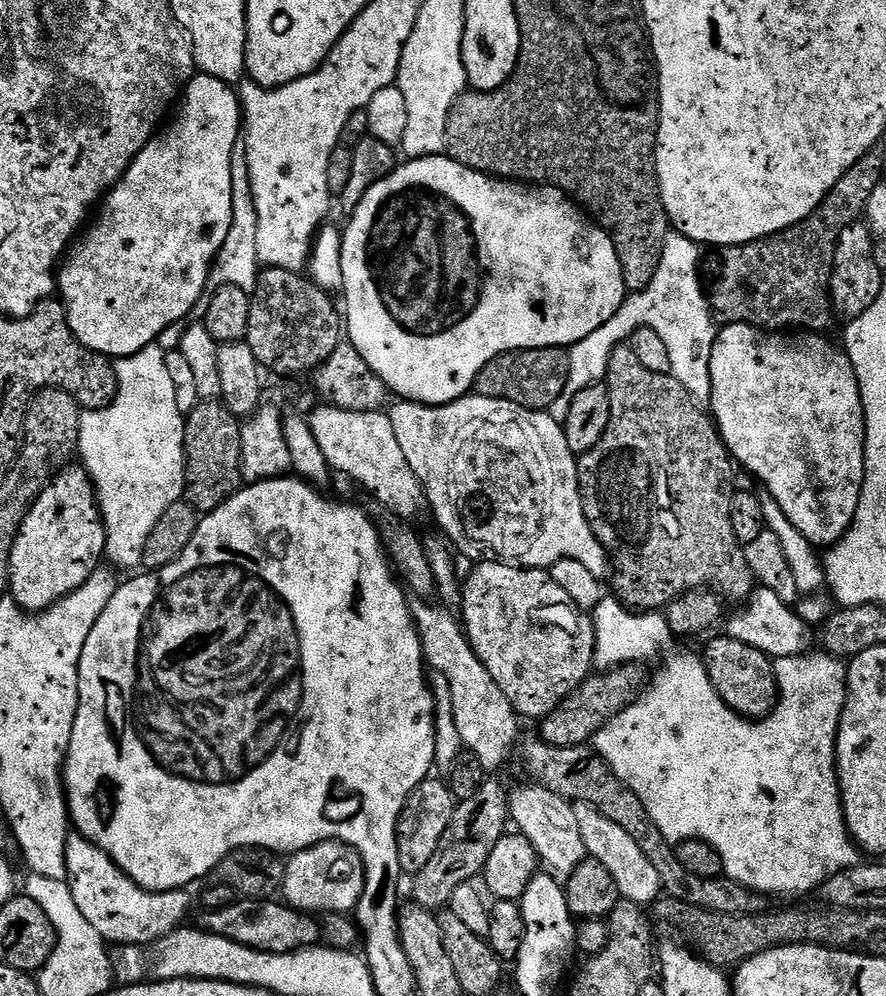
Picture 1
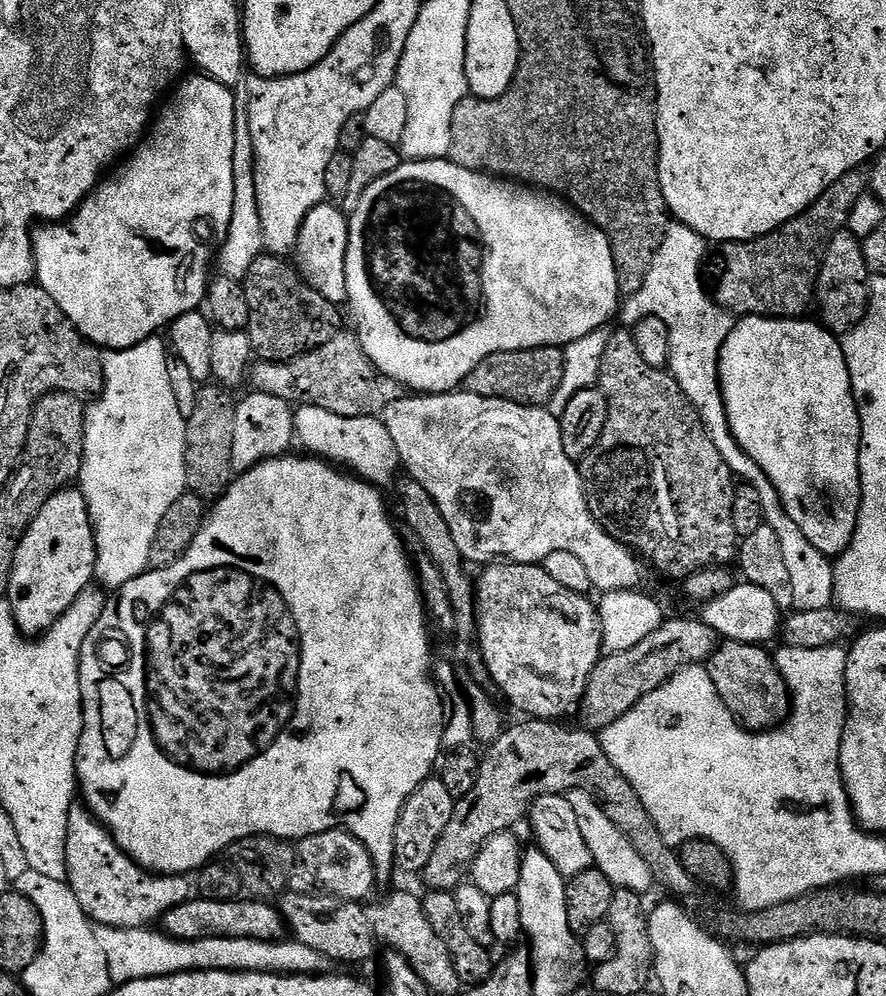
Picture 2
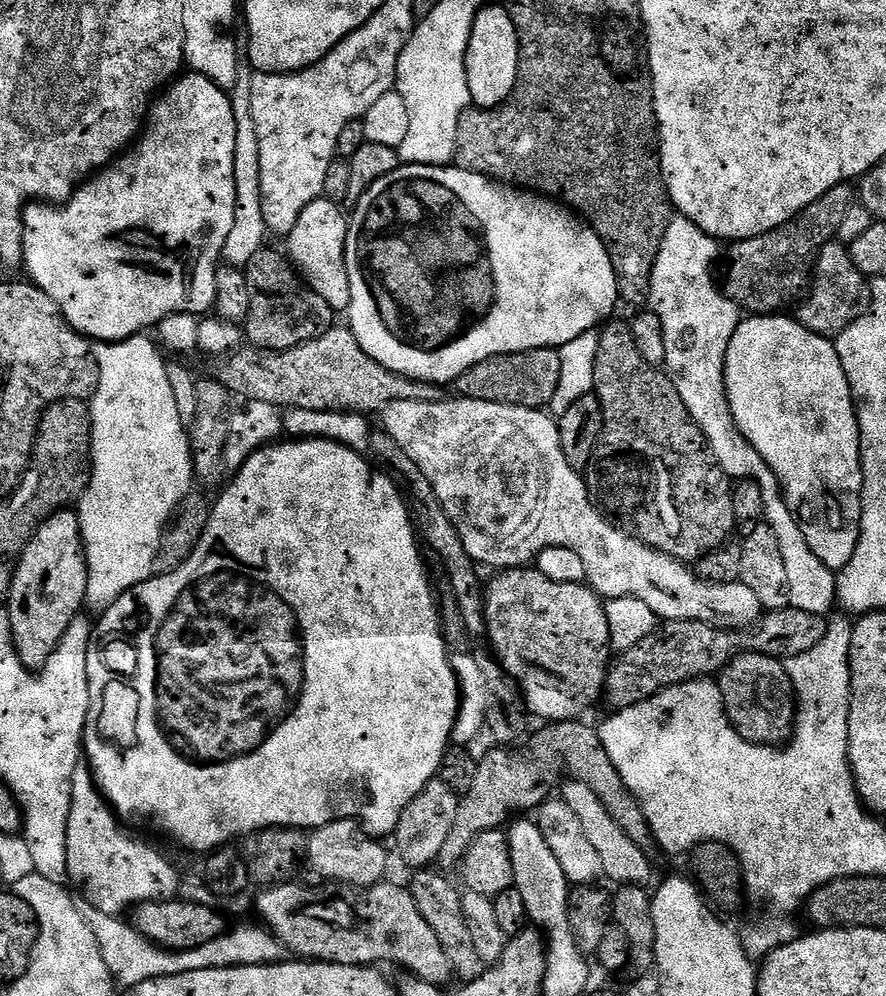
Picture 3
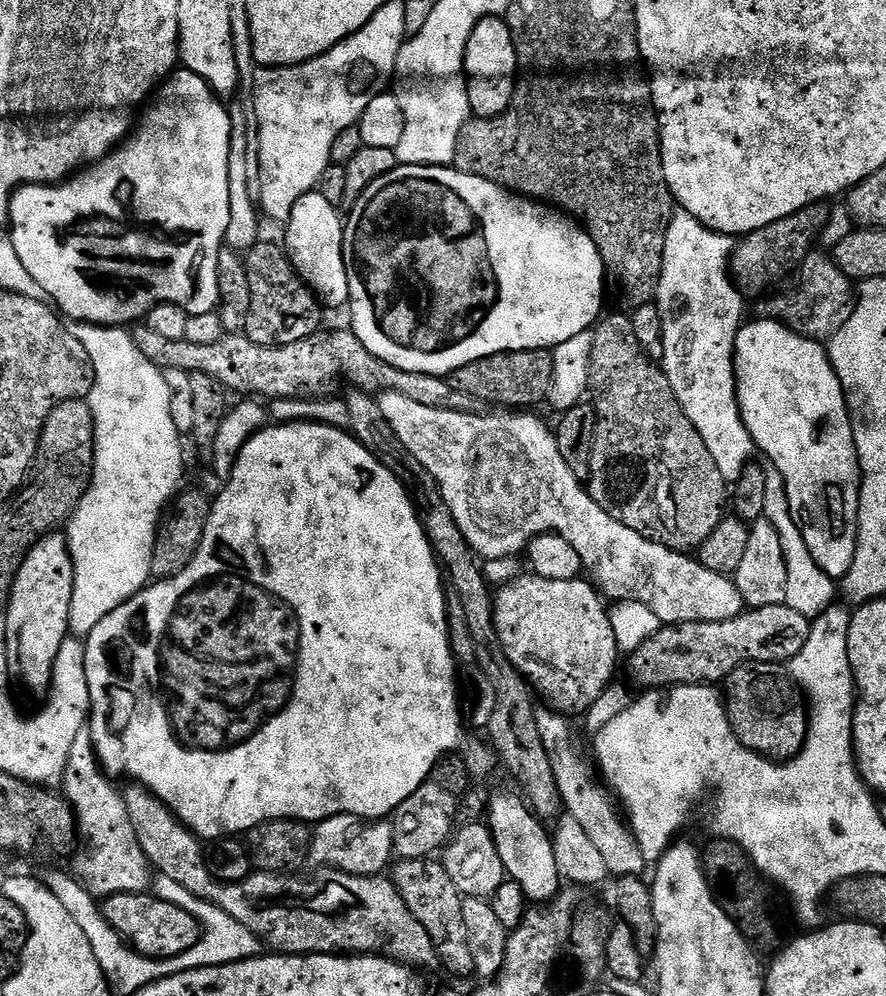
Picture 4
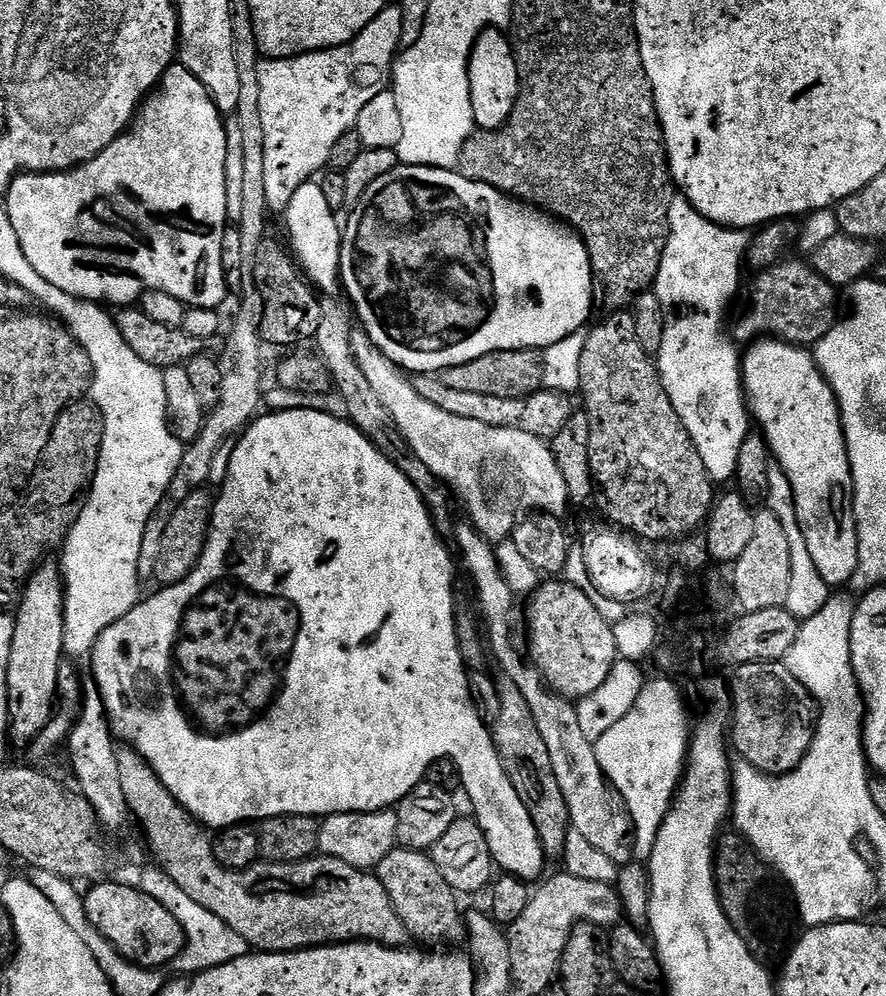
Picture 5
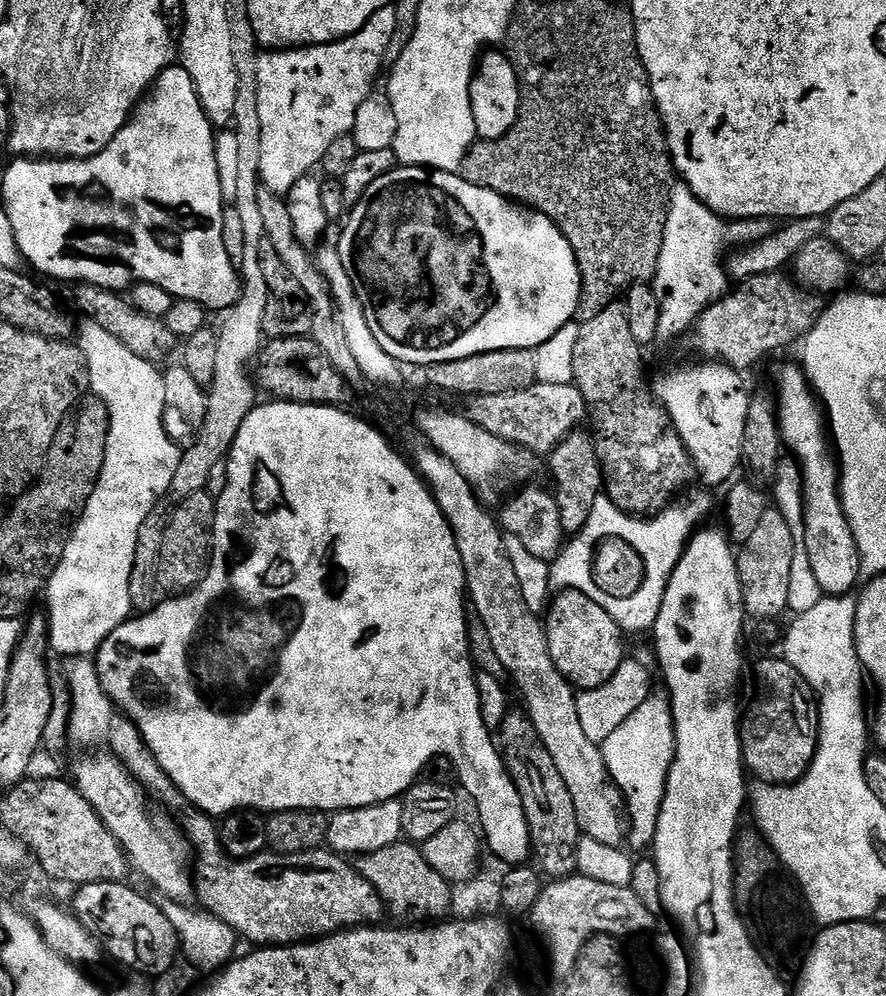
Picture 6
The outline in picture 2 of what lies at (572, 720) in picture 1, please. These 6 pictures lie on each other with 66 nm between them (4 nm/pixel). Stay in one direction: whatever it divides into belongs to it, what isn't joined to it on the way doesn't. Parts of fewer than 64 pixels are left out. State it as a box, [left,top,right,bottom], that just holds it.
[578,619,718,734]

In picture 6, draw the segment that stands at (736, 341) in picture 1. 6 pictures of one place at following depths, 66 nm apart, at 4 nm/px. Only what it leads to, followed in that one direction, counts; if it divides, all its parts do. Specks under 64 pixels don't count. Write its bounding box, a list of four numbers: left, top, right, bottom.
[774,363,861,597]

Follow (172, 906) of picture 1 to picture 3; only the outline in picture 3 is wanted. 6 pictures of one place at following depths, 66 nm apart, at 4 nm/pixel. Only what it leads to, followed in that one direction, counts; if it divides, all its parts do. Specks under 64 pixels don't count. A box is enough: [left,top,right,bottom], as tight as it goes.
[66,762,182,916]

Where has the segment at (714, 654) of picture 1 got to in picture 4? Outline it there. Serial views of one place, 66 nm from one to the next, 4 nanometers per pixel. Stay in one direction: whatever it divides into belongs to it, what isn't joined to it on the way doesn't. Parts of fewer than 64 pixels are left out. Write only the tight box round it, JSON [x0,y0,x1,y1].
[722,662,809,762]

